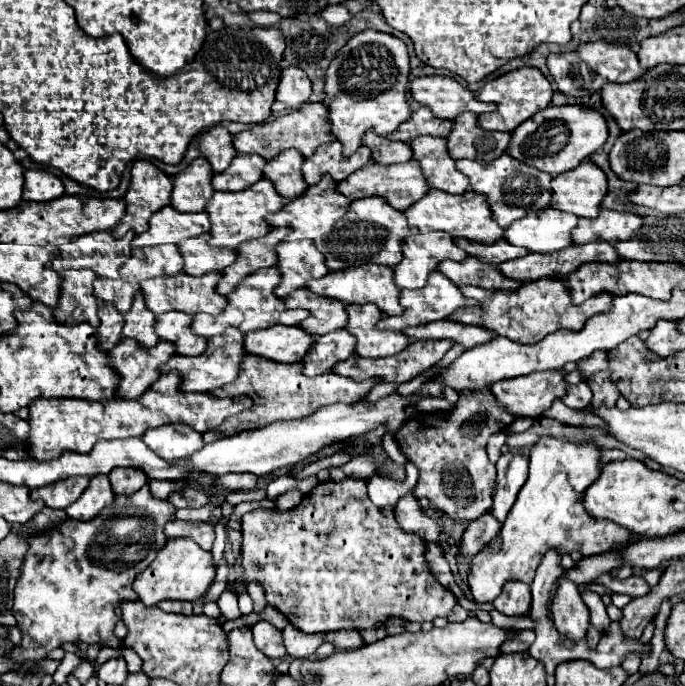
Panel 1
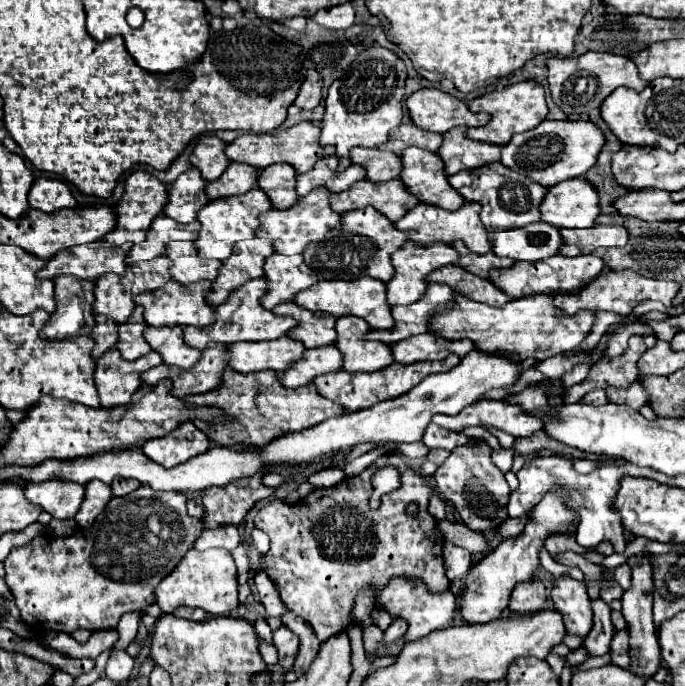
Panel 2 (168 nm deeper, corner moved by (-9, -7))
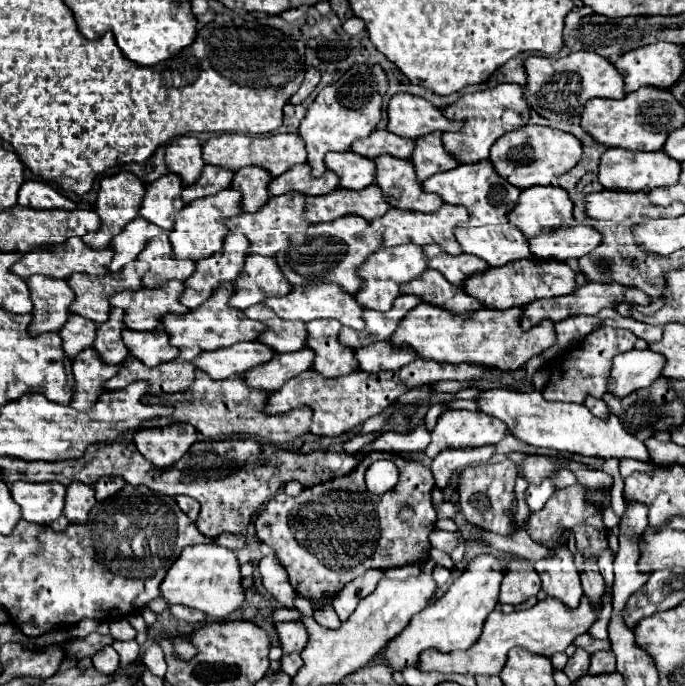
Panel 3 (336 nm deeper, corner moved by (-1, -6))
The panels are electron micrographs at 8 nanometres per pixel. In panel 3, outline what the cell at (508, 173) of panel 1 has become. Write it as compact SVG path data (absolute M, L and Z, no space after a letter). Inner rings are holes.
M481 160L475 164L461 164L449 172L441 172L431 176L423 182L425 192L435 192L447 204L461 204L469 210L469 224L471 226L485 226L485 224L505 224L509 222L509 212L517 206L521 190L509 182L505 182L489 160ZM499 194L499 198L497 198Z

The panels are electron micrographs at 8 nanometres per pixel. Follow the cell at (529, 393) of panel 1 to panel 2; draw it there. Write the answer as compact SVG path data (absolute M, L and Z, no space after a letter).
M485 399L462 409L461 415L435 415L433 423L455 433L461 433L467 427L493 427L513 437L529 437L541 429L541 419L527 415L519 405Z

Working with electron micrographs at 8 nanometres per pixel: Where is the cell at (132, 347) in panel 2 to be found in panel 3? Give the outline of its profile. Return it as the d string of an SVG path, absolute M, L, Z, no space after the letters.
M113 308L109 322L103 322L97 326L97 340L93 348L109 364L121 364L129 356L129 350L121 338L121 332L125 330L123 318L125 318L125 310Z

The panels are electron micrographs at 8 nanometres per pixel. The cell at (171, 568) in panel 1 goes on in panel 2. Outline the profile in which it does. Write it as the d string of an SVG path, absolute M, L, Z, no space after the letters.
M191 549L185 559L177 565L177 569L167 575L155 589L157 605L163 613L173 613L177 607L201 607L209 615L227 615L239 607L239 593L237 593L237 567L227 549L207 549L197 551Z

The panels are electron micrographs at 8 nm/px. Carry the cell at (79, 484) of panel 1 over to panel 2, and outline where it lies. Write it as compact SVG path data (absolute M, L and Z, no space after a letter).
M53 479L49 483L29 483L25 485L25 497L39 505L55 519L71 519L81 507L85 487L79 483L61 483Z

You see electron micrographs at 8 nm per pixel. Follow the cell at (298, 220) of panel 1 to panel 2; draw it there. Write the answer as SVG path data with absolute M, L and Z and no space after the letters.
M325 187L313 189L309 195L301 197L297 201L297 207L289 207L285 211L269 209L265 215L259 215L260 227L255 232L255 237L270 239L273 241L274 253L279 255L301 255L311 241L321 241L325 235L341 225L341 215L331 211L329 207L329 191Z

